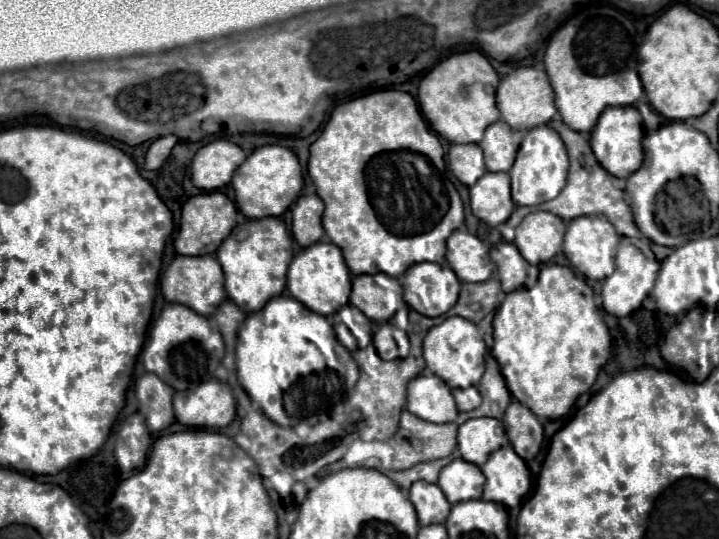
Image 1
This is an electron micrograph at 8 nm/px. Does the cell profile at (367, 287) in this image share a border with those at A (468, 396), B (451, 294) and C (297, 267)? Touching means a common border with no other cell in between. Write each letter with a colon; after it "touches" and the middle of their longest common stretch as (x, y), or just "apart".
A: apart
B: touches (402, 293)
C: touches (351, 289)

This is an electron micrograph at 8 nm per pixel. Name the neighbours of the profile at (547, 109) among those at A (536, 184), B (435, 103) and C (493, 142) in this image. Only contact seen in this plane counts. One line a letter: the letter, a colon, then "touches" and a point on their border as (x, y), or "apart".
A: touches (534, 127)
B: touches (495, 101)
C: touches (507, 124)

